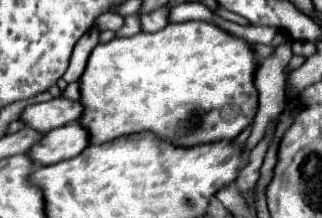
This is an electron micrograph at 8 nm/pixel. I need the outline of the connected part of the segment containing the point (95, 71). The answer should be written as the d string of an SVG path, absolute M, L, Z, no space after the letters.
M209 21L169 23L157 33L115 37L109 43L97 45L89 57L87 69L81 77L81 103L85 105L85 113L79 121L91 131L93 145L141 131L151 131L179 147L233 139L247 129L257 115L257 67L259 59L245 39L229 35Z

